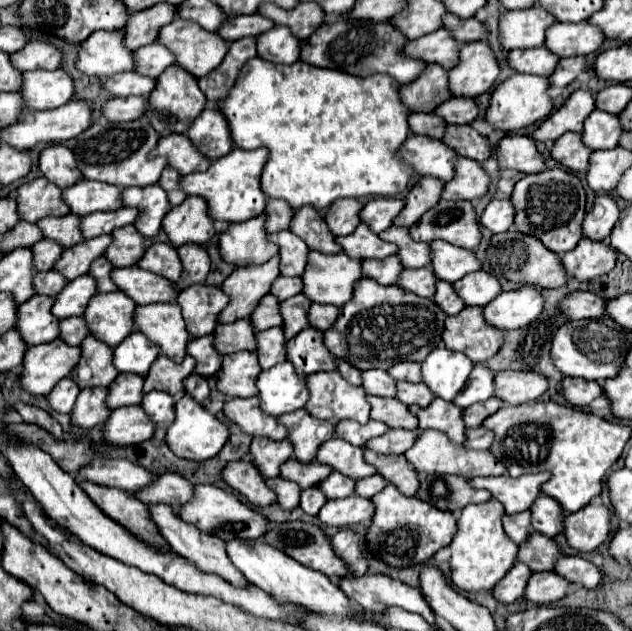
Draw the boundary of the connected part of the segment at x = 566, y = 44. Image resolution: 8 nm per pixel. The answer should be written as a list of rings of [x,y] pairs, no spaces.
[[[590,21],[580,23],[556,23],[546,33],[546,47],[558,57],[572,55],[590,55],[596,53],[604,41],[604,33],[600,27]]]

